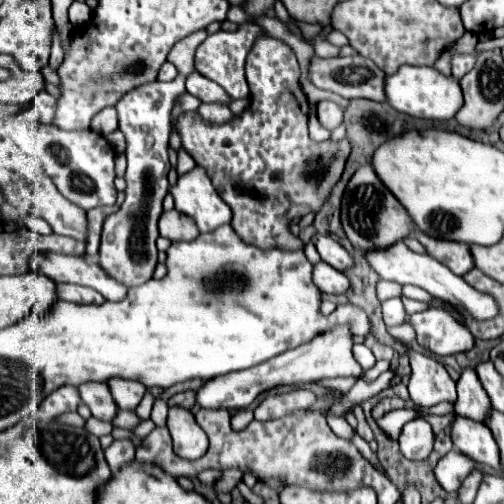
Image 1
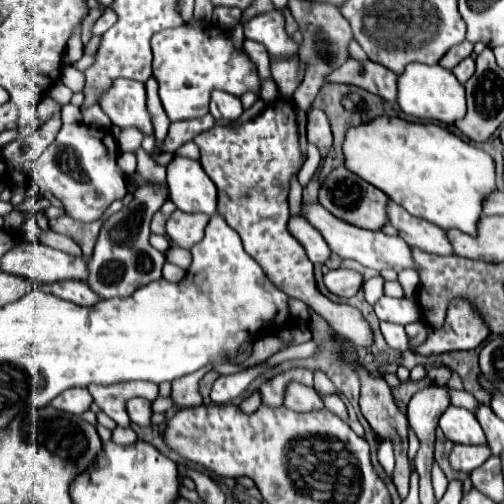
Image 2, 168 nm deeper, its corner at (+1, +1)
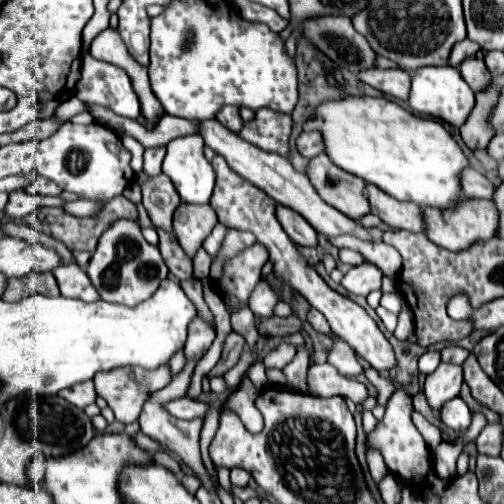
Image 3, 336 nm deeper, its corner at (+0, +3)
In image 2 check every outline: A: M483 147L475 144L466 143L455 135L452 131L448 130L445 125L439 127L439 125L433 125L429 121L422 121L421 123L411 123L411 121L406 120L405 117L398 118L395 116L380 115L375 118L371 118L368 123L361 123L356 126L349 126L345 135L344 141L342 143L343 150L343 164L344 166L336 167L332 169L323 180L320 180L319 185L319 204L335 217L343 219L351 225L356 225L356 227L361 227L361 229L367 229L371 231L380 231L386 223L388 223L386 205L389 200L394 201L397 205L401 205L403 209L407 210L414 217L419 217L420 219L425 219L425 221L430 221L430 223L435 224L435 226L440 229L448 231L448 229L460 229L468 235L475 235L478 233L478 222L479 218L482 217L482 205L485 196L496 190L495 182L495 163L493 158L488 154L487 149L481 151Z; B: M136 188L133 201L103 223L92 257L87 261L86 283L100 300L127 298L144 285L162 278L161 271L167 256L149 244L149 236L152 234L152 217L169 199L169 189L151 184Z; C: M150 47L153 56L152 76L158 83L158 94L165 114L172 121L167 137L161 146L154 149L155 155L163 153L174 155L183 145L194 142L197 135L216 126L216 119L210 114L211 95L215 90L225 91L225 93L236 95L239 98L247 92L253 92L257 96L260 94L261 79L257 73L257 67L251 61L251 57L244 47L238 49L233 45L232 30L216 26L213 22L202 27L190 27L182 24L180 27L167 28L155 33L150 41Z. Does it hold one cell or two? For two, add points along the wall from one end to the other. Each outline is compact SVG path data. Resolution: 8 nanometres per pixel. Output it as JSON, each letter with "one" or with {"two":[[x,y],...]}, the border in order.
{"A":{"two":[[344,165],[348,170],[376,186],[390,199]]},"B":"one","C":{"two":[[209,114],[190,118],[172,122]]}}

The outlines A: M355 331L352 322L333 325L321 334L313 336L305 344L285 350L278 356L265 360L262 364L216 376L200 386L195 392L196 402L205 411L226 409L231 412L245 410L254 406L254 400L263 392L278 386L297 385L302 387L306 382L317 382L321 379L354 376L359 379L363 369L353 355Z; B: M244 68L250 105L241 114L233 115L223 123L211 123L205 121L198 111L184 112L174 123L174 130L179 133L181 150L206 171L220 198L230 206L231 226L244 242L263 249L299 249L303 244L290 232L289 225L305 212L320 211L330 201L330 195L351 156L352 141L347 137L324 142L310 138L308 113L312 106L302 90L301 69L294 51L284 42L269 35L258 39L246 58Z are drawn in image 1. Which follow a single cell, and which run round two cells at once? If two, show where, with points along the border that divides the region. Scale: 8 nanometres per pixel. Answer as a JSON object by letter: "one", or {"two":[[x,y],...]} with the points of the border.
{"A":"one","B":"one"}

